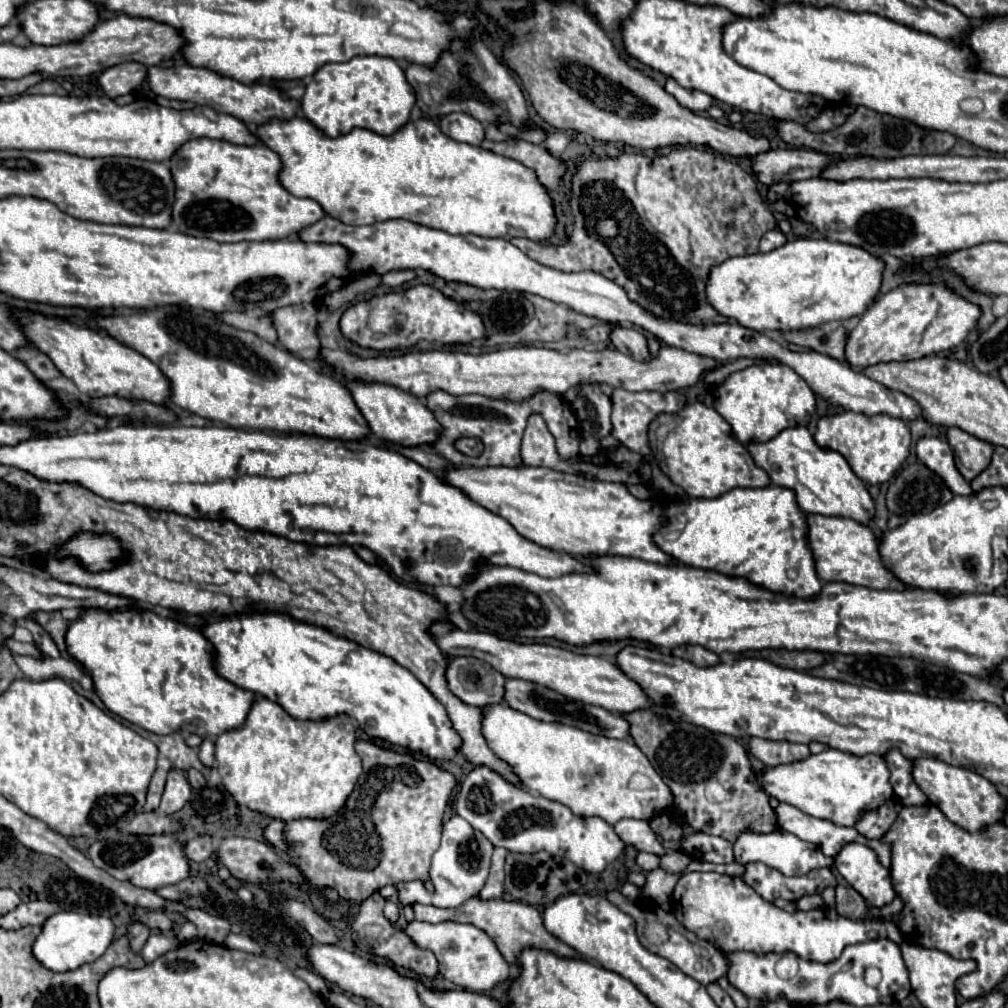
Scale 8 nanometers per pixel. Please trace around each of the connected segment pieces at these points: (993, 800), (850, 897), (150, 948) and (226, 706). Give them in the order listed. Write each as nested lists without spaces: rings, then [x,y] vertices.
[[[914,759],[912,777],[930,803],[934,803],[952,823],[968,831],[982,831],[982,827],[1004,819],[1004,797],[998,793],[996,785],[970,769],[954,767],[938,759]]]
[[[844,885],[836,887],[836,911],[840,915],[846,915],[848,919],[876,919],[876,917],[892,919],[892,915],[899,913],[903,905],[900,898],[895,898],[890,907],[868,909],[866,901],[862,899],[862,895],[858,895],[858,891]]]
[[[156,933],[156,935],[152,935],[148,941],[146,941],[146,945],[144,945],[144,949],[142,949],[142,959],[146,961],[146,963],[152,963],[154,959],[158,959],[158,957],[162,957],[164,953],[168,953],[168,951],[172,951],[172,949],[178,949],[180,947],[180,941],[176,939],[176,937],[166,937],[166,935],[162,935],[162,933]]]
[[[94,607],[82,609],[82,613],[76,617],[76,621],[70,623],[66,631],[66,649],[68,655],[90,673],[94,691],[108,711],[156,735],[170,735],[182,729],[190,729],[192,721],[196,735],[220,735],[222,731],[242,727],[248,709],[254,703],[252,691],[222,679],[214,671],[214,649],[200,631],[176,619],[160,617],[154,611],[136,607],[128,607],[124,611],[104,611]]]

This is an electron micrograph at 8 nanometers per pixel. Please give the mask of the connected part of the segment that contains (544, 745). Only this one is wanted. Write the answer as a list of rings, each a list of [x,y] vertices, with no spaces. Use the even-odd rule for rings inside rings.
[[[492,705],[482,711],[482,733],[490,749],[514,767],[522,785],[568,805],[576,815],[598,815],[612,825],[624,817],[648,821],[674,803],[670,787],[630,739],[602,739],[602,735],[590,735],[578,727],[542,723],[506,705]]]

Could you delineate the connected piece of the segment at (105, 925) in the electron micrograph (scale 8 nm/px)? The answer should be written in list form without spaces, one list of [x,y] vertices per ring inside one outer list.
[[[60,911],[50,915],[46,923],[40,927],[40,935],[32,945],[32,953],[42,967],[54,973],[66,973],[86,963],[94,963],[106,951],[112,939],[114,939],[114,925],[108,917],[82,915],[76,911]]]

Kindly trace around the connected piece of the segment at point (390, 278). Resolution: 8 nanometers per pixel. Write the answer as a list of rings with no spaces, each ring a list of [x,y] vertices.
[[[390,271],[380,277],[380,283],[386,287],[398,287],[410,279],[414,279],[414,271]]]

